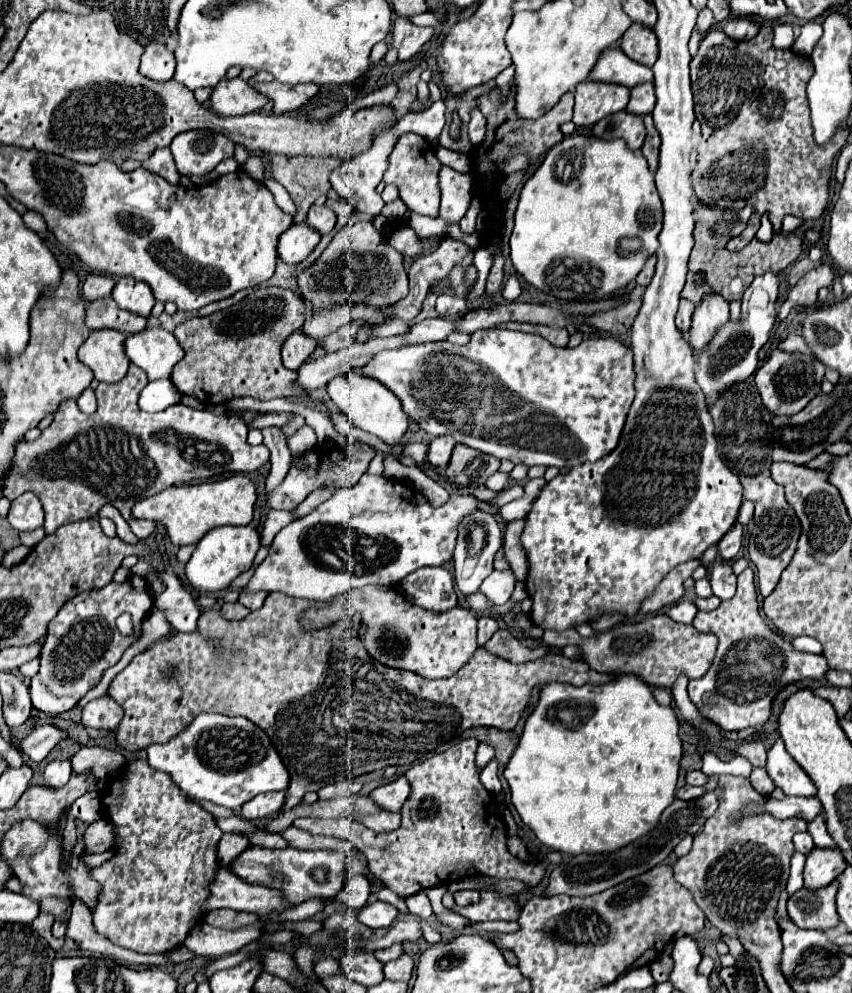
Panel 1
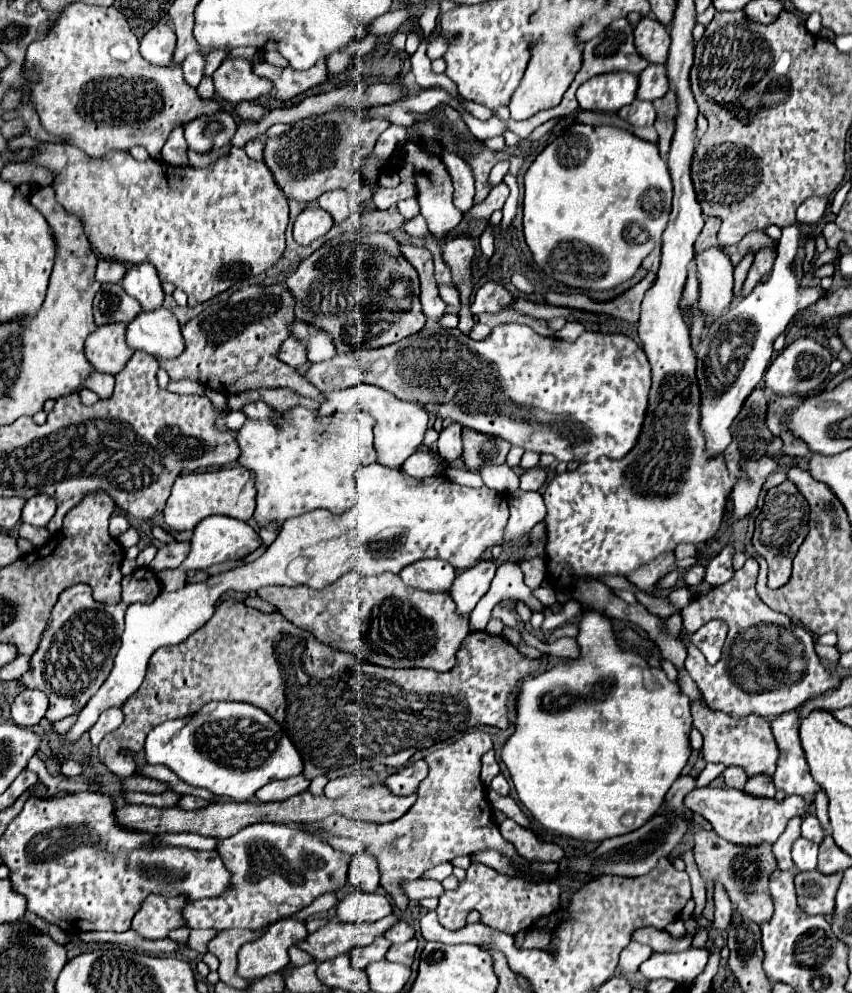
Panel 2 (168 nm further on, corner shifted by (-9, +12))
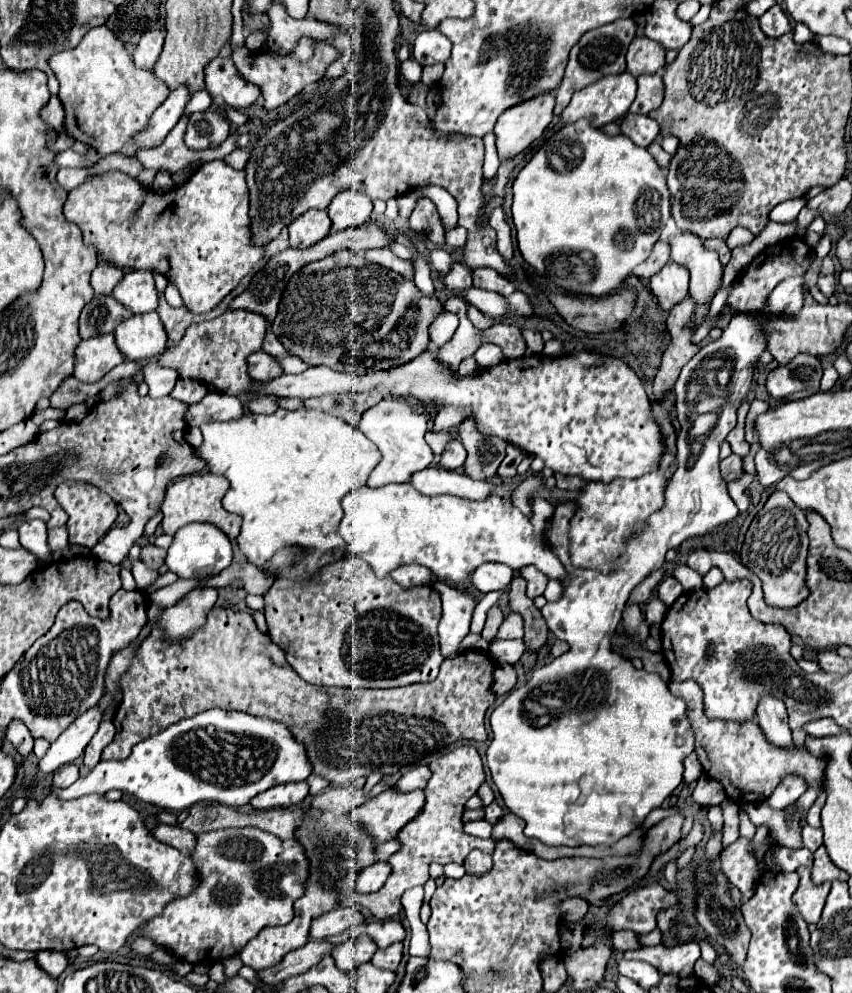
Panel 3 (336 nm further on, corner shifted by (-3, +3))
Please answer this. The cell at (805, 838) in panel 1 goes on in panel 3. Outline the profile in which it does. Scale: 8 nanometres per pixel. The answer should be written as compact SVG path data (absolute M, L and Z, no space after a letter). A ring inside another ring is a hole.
M808 824L802 828L802 846L810 852L816 852L822 846L822 830L810 828Z

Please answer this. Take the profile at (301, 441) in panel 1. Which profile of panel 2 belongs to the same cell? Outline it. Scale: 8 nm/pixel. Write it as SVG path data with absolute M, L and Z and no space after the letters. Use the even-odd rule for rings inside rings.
M356 385L352 389L342 389L338 393L324 395L324 403L320 405L318 413L330 415L334 412L362 411L376 419L374 425L374 447L376 447L376 463L392 469L400 469L404 459L408 455L414 455L420 451L424 433L428 427L428 413L418 403L406 403L400 401L394 395L388 395L388 391L382 391L374 385Z

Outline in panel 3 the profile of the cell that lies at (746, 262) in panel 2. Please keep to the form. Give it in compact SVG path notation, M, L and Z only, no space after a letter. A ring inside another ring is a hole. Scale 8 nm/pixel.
M734 228L734 230L730 232L726 244L728 244L730 250L734 250L734 248L738 248L738 246L742 246L742 244L750 244L752 240L754 240L754 234L752 234L750 230L746 230L746 228Z

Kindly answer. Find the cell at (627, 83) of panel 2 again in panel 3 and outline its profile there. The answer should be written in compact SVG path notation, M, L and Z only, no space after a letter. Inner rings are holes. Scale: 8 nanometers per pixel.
M630 72L618 74L618 76L604 76L598 82L574 92L570 104L562 112L562 120L564 120L564 124L574 124L576 120L586 118L592 126L600 128L602 124L620 120L628 112L630 104L634 102L634 96L636 96L636 78Z

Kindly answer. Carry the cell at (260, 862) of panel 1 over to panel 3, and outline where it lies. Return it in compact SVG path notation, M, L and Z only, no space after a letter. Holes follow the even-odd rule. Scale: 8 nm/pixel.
M226 828L216 832L202 832L198 834L192 860L200 876L198 888L186 898L172 900L168 908L154 916L154 920L150 920L142 930L142 936L156 940L160 946L172 950L172 954L190 964L220 962L240 952L246 942L260 934L262 928L288 924L294 918L292 904L306 894L306 882L310 878L310 862L300 842L278 840L274 834L258 828Z

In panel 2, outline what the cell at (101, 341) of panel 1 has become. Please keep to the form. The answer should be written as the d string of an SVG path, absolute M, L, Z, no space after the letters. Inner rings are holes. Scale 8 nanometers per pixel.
M110 323L98 327L94 333L88 335L84 353L96 371L116 375L132 357L134 351L126 345L124 331L124 323Z

